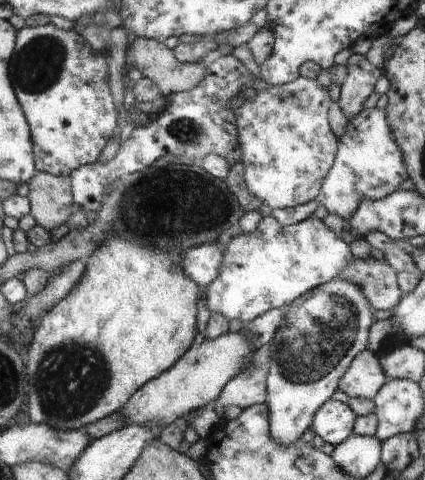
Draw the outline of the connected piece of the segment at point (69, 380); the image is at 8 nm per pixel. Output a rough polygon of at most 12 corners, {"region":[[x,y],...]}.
{"region":[[108,238],[28,349],[30,422],[84,429],[189,350],[180,253]]}

